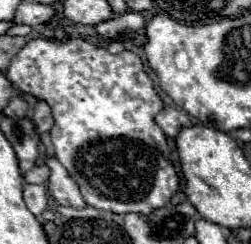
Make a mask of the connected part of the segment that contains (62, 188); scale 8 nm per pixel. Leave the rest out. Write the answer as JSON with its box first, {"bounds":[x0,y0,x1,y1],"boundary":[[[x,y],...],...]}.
{"bounds":[44,157,86,209],"boundary":[[[46,157],[44,165],[50,169],[50,179],[48,179],[48,195],[60,203],[60,205],[70,205],[82,209],[86,203],[80,195],[78,185],[68,177],[68,171],[60,165],[56,157]]]}

